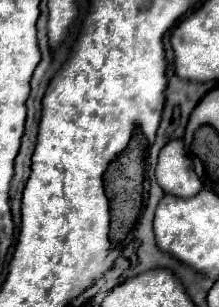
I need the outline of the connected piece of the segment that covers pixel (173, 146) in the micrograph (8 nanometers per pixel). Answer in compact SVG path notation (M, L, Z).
M182 138L170 140L158 156L156 166L156 180L164 192L190 198L202 190L202 182L198 180L190 158L184 152Z

